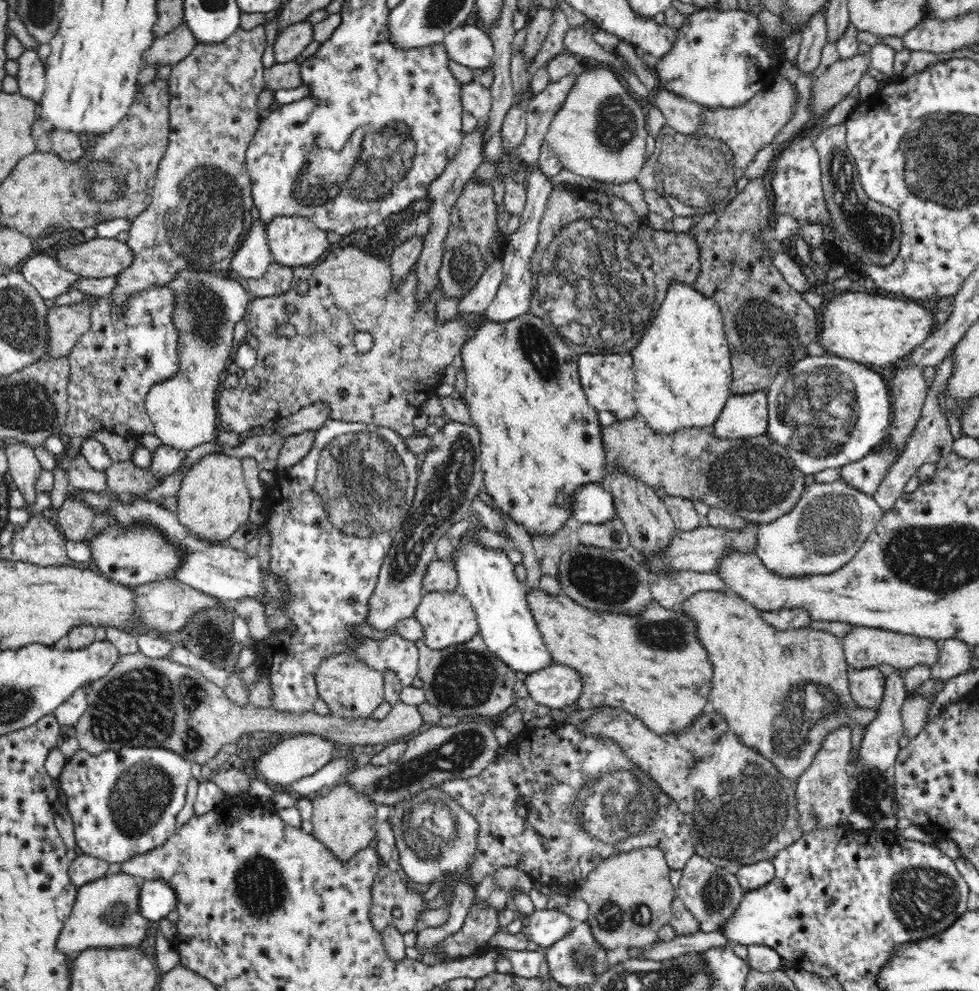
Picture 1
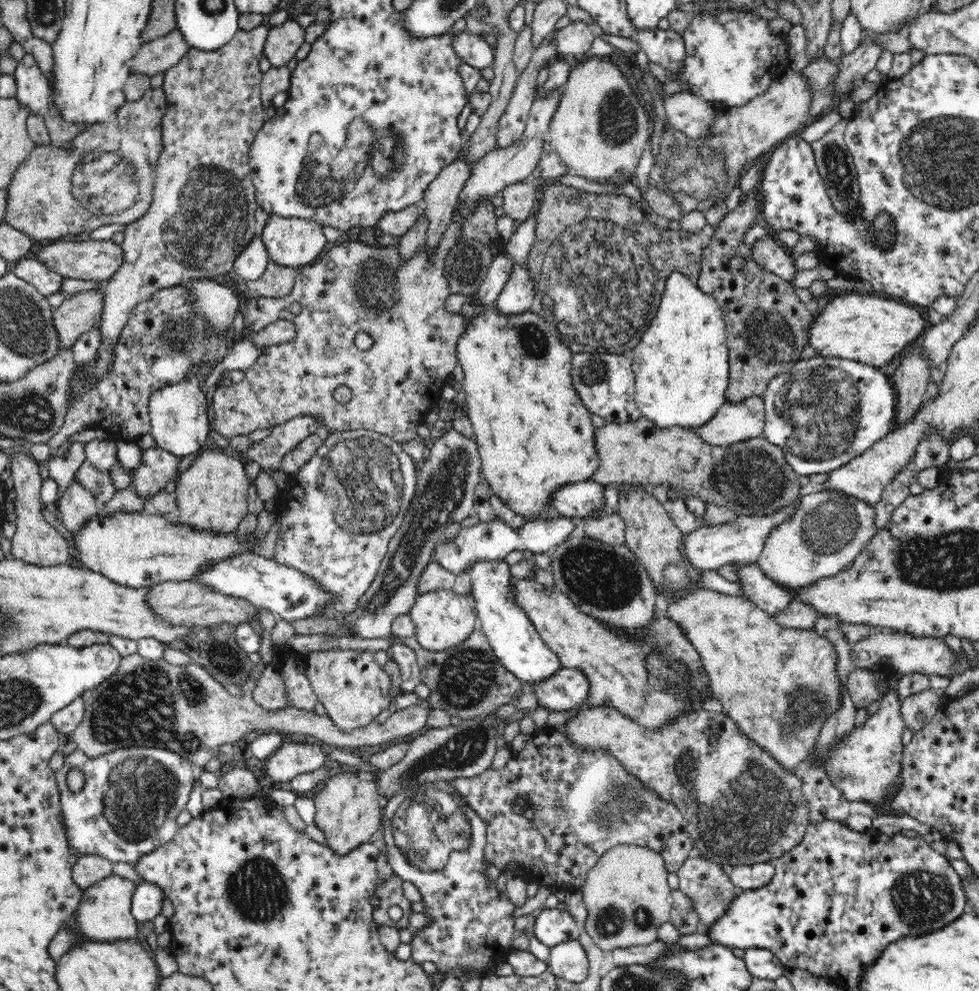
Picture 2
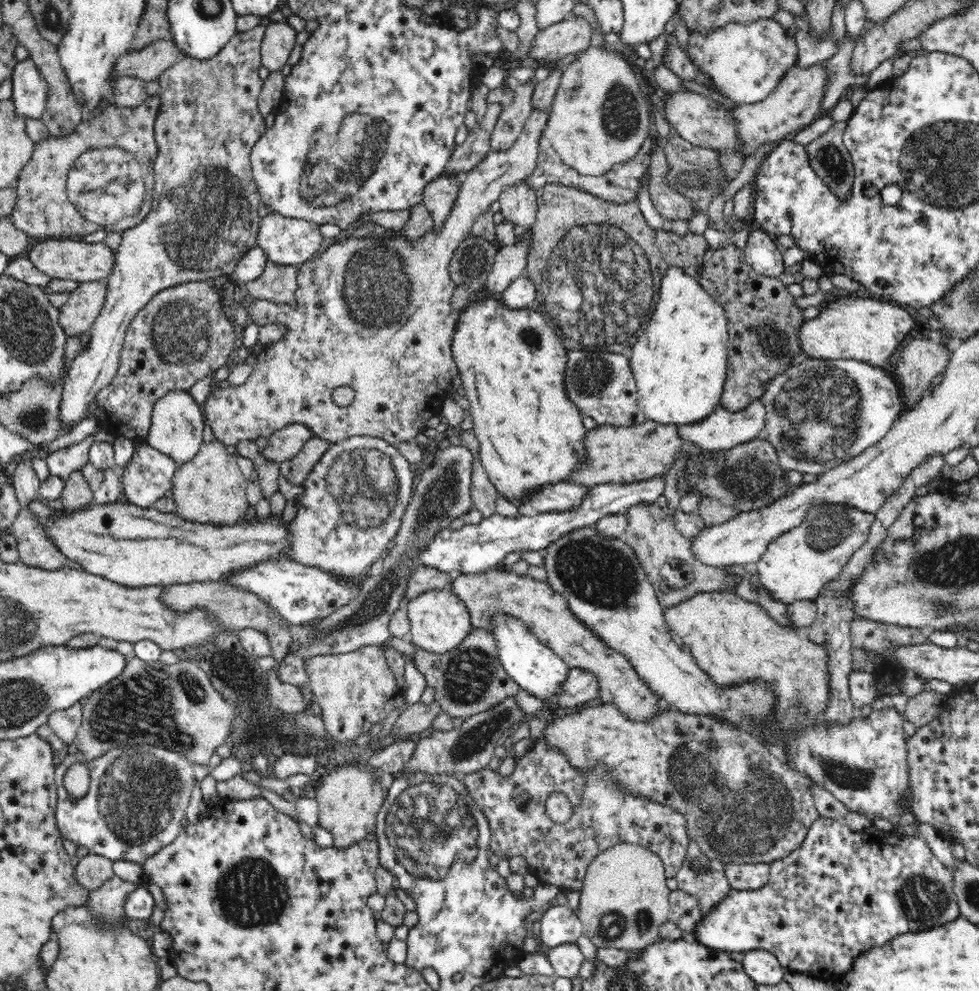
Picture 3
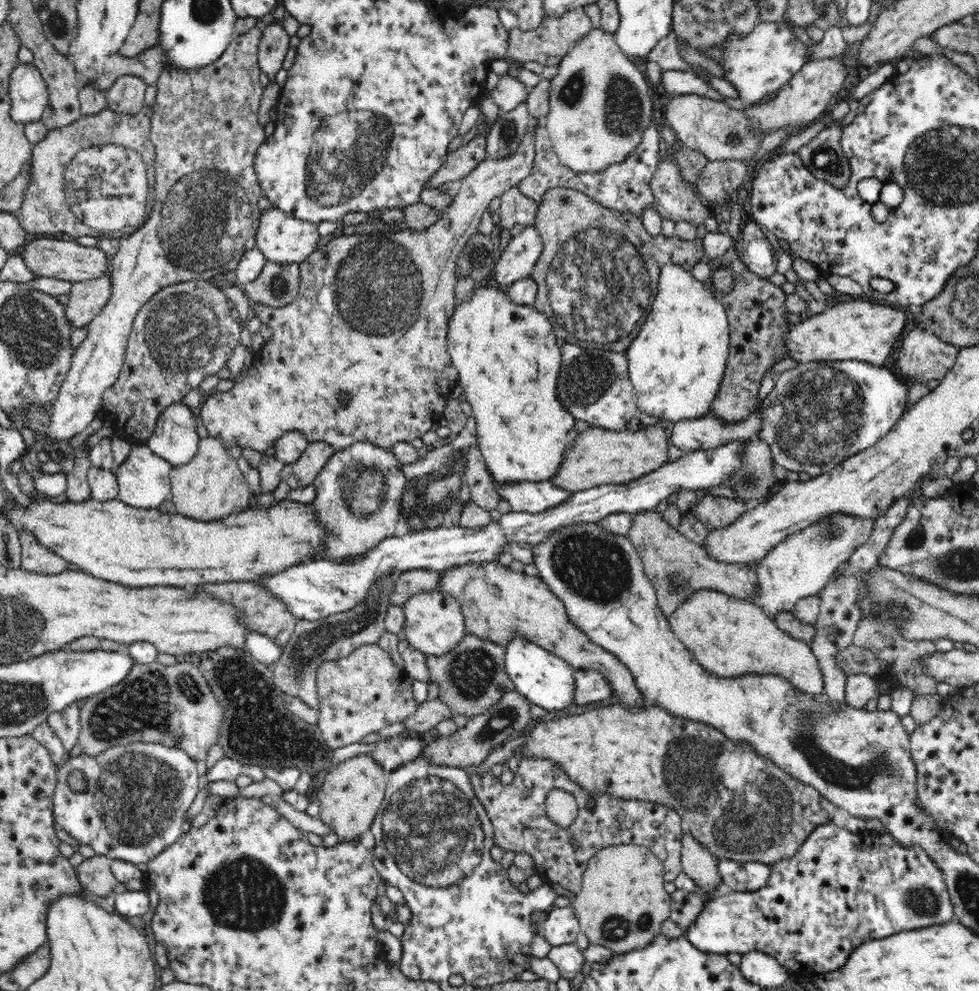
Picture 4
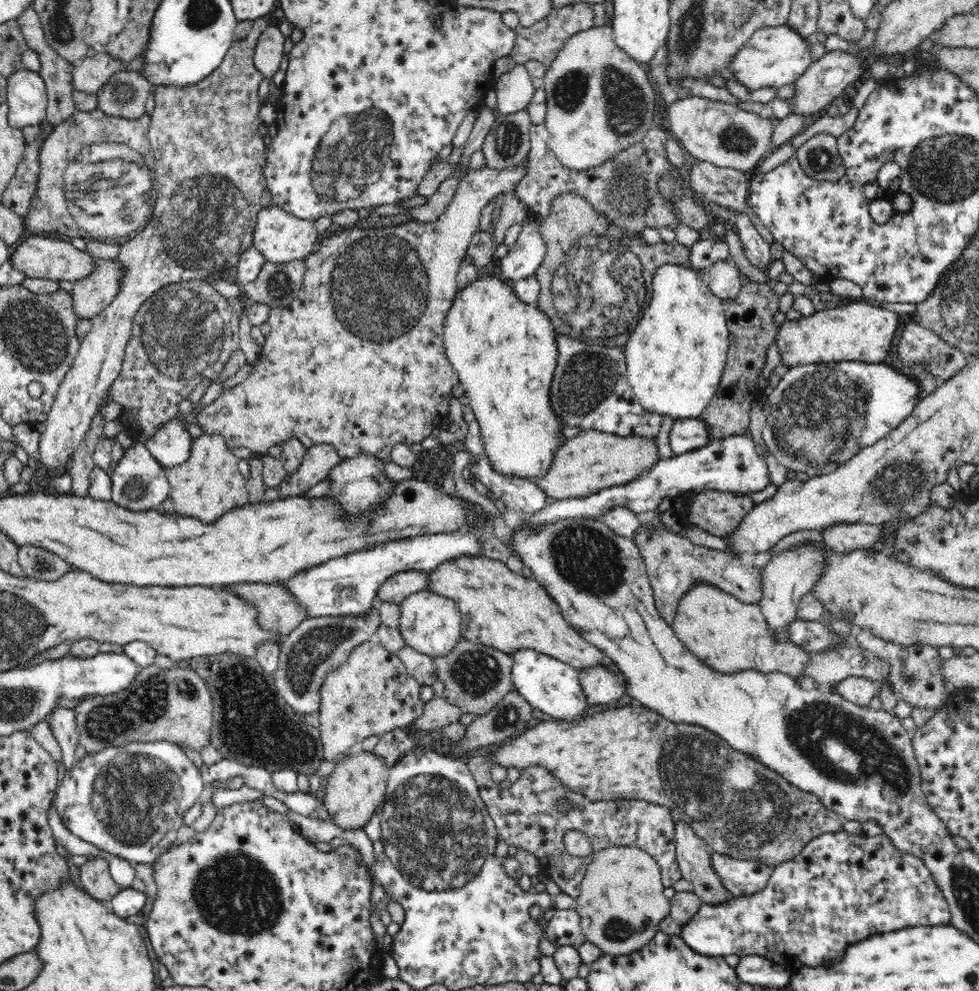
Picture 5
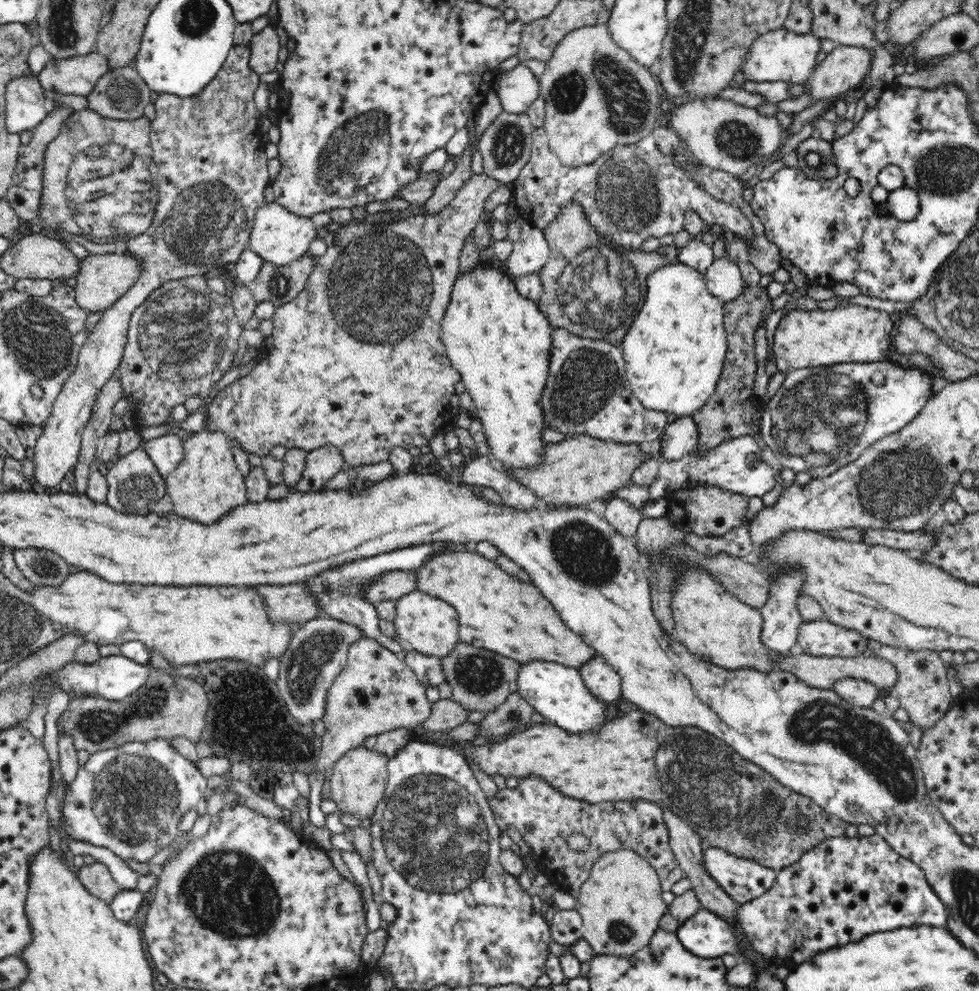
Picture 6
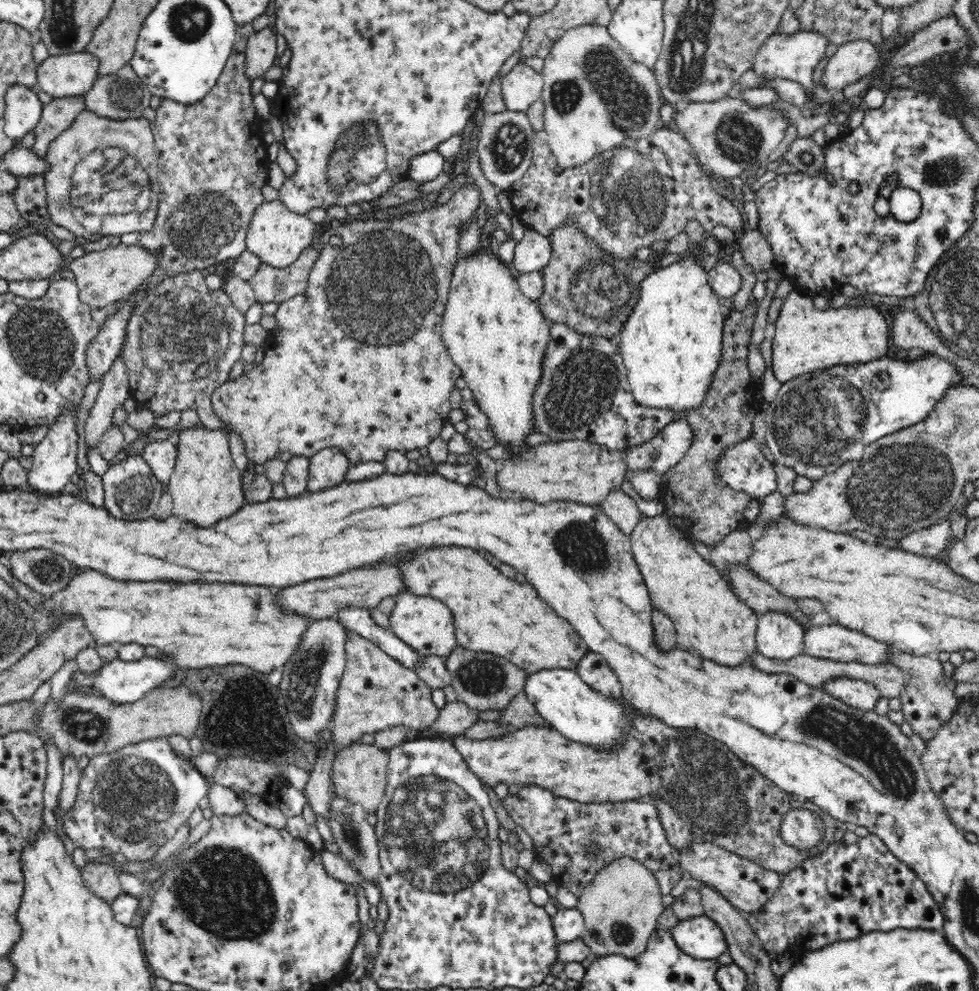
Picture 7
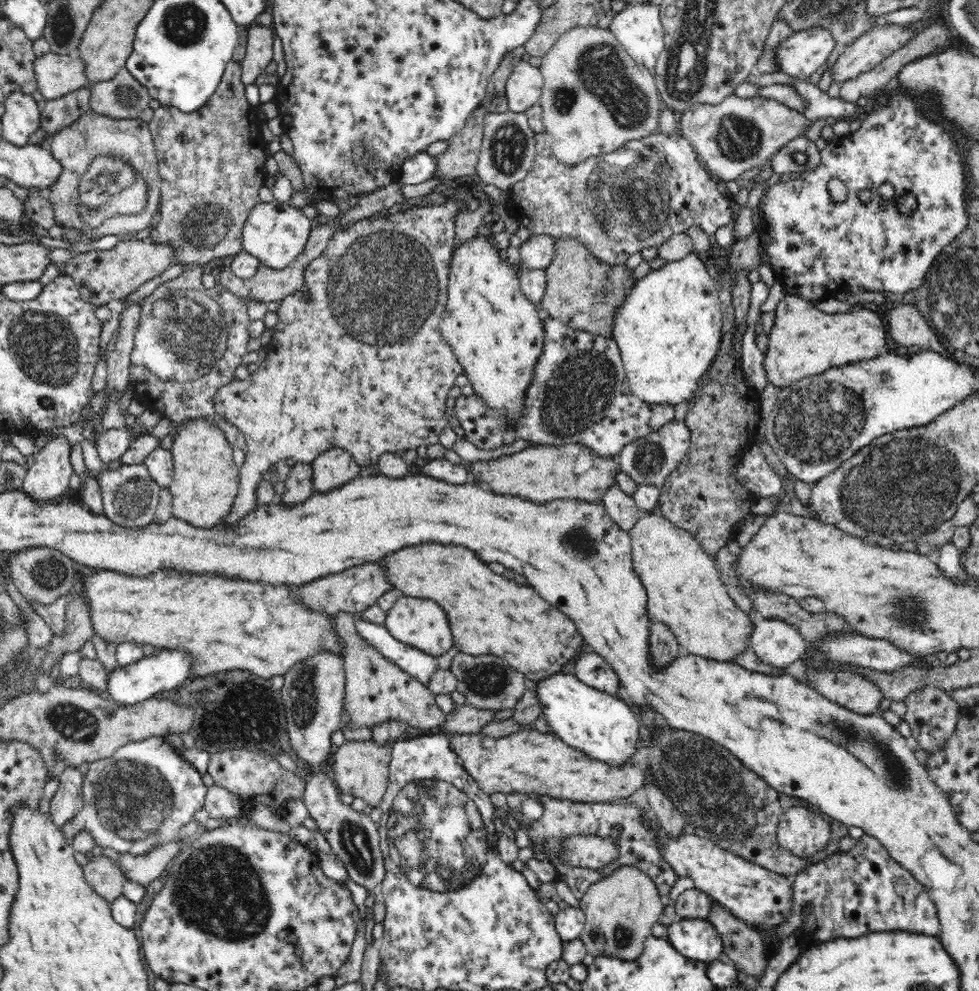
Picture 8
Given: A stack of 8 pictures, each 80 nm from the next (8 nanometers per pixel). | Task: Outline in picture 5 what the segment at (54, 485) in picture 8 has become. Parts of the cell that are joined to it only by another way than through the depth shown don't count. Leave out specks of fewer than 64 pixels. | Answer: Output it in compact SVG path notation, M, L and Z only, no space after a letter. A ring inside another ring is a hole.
M263 18L254 24L246 38L234 41L220 64L208 78L191 87L159 86L154 95L155 109L150 116L147 137L155 158L156 207L151 221L130 237L120 240L118 260L123 266L120 292L104 310L93 317L92 330L81 340L73 365L60 383L54 405L41 427L40 457L33 463L44 467L47 478L61 476L69 468L72 456L92 425L104 394L122 368L130 340L132 320L140 306L163 286L182 280L205 279L214 271L234 266L240 255L252 247L252 234L257 214L263 208L260 198L267 187L264 169L267 151L260 134L258 85L263 79L253 62L256 40L268 22Z

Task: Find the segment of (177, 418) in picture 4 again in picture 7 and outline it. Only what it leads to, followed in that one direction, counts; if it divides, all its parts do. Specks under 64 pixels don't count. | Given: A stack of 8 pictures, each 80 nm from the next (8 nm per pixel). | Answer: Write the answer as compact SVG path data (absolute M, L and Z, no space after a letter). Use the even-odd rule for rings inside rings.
M168 440L154 442L144 448L143 459L148 463L152 473L163 487L168 485L176 466L176 457L179 454L177 446Z

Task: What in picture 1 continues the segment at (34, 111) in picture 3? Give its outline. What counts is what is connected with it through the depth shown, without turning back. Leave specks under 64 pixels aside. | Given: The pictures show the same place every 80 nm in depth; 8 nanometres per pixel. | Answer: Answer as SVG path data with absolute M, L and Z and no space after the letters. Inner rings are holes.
M25 49L16 62L19 70L15 78L18 81L20 95L40 105L44 96L46 78L45 66L38 53L34 49Z

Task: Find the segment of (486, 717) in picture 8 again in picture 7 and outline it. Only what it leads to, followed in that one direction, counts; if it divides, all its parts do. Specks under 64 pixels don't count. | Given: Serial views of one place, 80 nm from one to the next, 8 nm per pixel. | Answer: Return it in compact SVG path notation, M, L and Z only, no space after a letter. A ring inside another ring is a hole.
M460 701L446 703L444 708L439 709L439 717L437 721L434 721L430 726L431 732L438 732L440 735L454 736L462 735L468 730L474 723L480 721L479 715L481 710L470 708L468 705Z

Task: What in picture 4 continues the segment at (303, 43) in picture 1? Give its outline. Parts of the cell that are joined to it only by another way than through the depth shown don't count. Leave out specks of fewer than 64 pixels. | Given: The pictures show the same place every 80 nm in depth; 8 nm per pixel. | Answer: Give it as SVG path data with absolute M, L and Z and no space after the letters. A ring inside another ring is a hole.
M272 23L263 30L257 62L261 72L268 77L269 83L275 83L276 74L282 69L284 56L288 52L288 40L290 36L282 25Z

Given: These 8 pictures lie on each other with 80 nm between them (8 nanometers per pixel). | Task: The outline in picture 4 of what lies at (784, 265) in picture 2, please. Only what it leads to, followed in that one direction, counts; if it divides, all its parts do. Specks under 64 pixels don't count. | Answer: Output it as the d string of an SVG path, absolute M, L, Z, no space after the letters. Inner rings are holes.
M749 216L745 219L744 227L740 231L742 237L740 251L743 262L752 272L763 278L772 276L776 272L779 252L772 247Z

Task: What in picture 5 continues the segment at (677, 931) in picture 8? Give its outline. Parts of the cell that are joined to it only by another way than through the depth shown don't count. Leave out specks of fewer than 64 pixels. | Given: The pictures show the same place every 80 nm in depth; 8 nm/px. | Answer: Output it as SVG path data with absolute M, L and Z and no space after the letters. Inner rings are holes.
M838 831L813 838L792 860L773 867L768 885L758 894L731 897L726 906L703 904L679 936L697 954L762 956L792 974L802 966L830 965L844 957L848 945L868 937L914 926L949 925L950 912L942 891L916 855L896 849L884 833L864 836Z

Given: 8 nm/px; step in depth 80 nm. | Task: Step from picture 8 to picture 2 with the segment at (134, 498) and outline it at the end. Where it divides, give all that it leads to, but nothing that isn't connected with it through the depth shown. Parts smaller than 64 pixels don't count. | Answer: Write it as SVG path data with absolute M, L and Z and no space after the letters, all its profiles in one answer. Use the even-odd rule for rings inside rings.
M158 447L142 450L137 468L130 470L132 488L143 502L166 490L179 472L180 458Z

